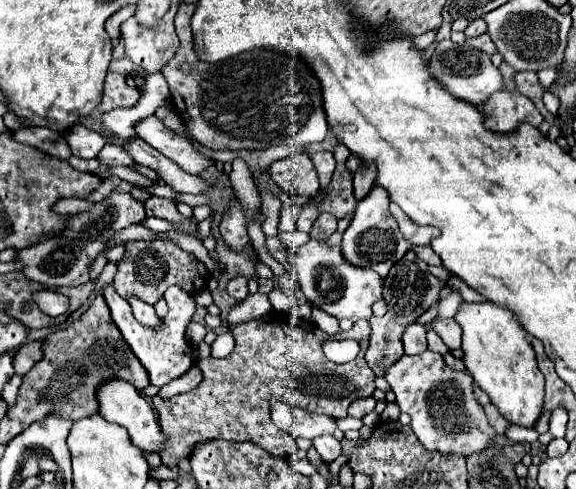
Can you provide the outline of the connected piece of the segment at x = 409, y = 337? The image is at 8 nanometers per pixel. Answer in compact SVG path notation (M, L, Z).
M418 322L410 324L406 330L404 330L404 336L402 336L402 342L404 342L404 352L414 356L414 354L422 354L426 350L426 328Z

